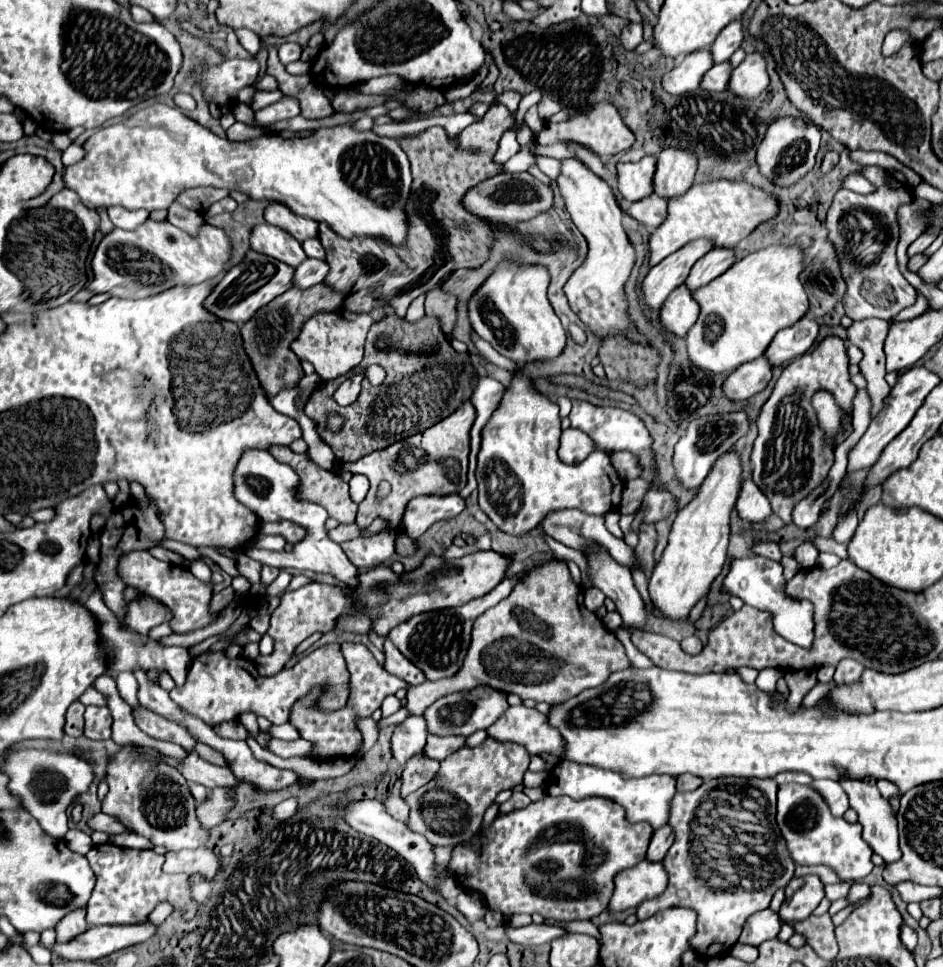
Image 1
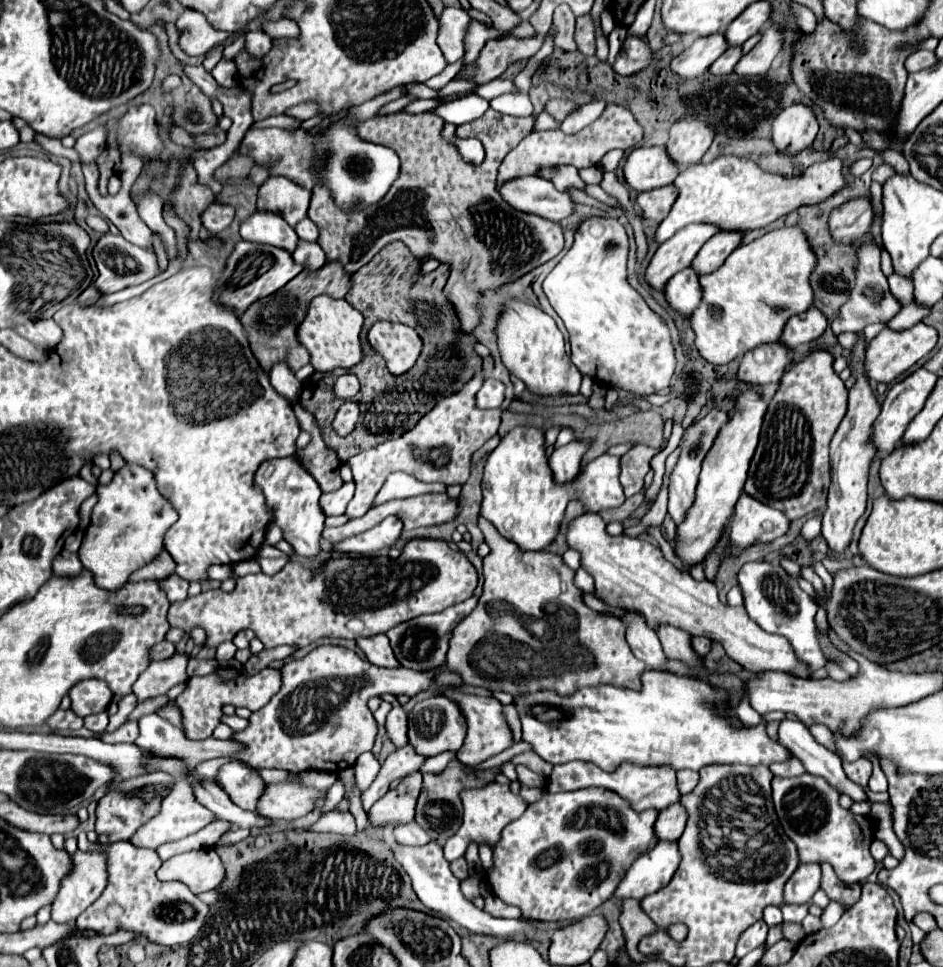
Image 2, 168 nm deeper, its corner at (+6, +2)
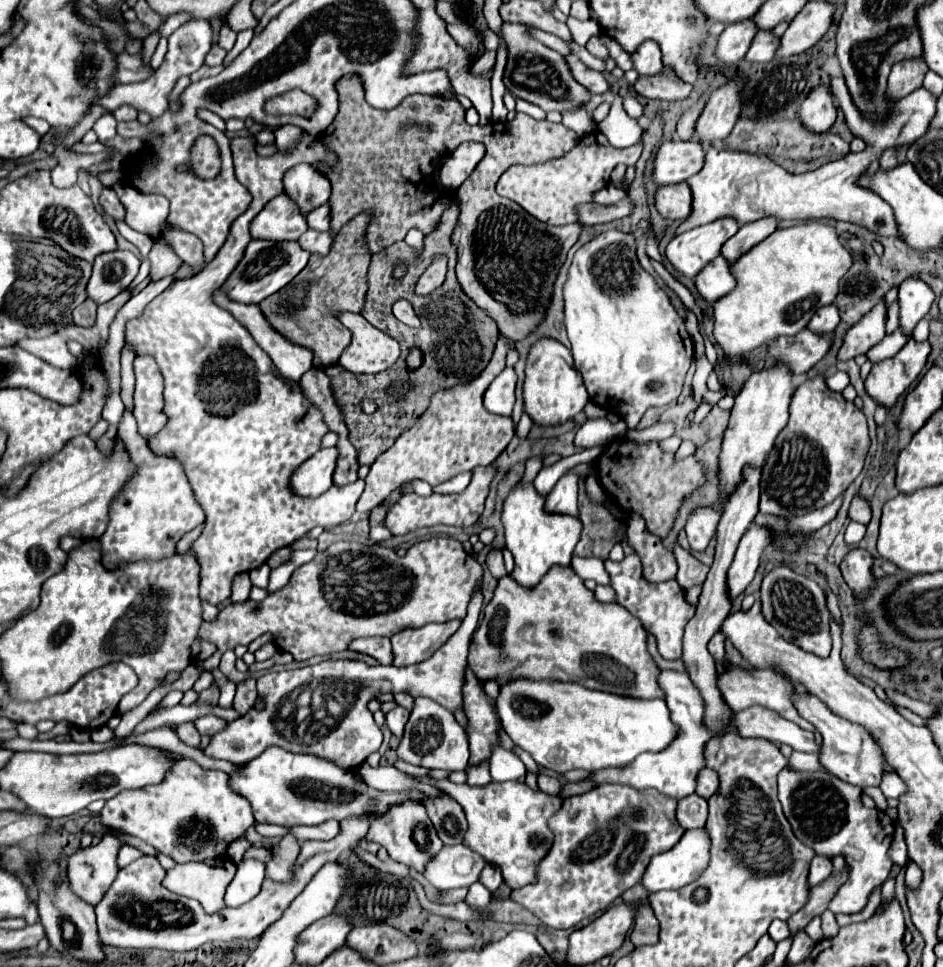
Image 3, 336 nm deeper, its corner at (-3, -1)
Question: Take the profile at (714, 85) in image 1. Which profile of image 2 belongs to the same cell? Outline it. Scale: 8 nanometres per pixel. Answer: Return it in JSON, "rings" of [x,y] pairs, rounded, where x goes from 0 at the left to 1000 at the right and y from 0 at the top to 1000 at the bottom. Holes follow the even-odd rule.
{"rings":[[[783,47],[783,49],[774,49],[764,61],[759,61],[757,63],[757,67],[753,69],[753,75],[755,78],[772,78],[772,75],[776,75],[778,73],[778,67],[787,61],[787,49]]]}

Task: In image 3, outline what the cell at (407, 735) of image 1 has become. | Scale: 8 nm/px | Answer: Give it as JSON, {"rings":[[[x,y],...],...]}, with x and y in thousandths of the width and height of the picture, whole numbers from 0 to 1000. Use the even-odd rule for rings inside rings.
{"rings":[[[419,732],[419,734],[415,734],[415,736],[410,736],[410,751],[413,751],[413,755],[421,761],[421,763],[425,763],[427,761],[427,755],[429,755],[429,749],[432,749],[432,740],[434,740],[434,734],[429,734],[429,732]]]}

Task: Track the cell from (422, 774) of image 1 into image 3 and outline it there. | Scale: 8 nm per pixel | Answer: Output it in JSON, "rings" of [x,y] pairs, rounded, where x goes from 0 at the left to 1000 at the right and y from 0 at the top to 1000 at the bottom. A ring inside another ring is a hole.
{"rings":[[[427,827],[425,831],[417,831],[406,844],[393,850],[393,856],[387,867],[410,877],[413,885],[419,891],[438,896],[444,902],[449,902],[449,893],[470,875],[470,871],[463,867],[463,860],[451,840],[451,834],[444,827]]]}

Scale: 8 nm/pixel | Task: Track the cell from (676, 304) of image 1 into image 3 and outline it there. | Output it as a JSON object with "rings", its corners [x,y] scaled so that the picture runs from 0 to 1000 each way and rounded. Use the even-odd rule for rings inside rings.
{"rings":[[[760,265],[737,285],[737,298],[741,306],[752,314],[773,304],[779,298],[779,290],[773,283],[773,273],[765,265]]]}

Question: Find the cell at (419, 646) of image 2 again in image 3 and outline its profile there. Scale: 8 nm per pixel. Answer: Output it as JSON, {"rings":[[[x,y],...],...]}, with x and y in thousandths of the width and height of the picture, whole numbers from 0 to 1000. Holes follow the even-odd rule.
{"rings":[[[476,641],[470,645],[451,645],[446,649],[432,649],[415,658],[417,666],[417,687],[436,689],[457,680],[476,658],[480,658],[489,647],[489,641]]]}

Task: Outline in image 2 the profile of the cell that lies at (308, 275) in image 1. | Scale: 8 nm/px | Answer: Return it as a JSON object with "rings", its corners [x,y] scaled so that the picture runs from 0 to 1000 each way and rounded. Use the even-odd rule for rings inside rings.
{"rings":[[[316,249],[316,255],[310,262],[310,266],[314,272],[322,274],[329,280],[339,278],[346,272],[346,264],[335,249]]]}

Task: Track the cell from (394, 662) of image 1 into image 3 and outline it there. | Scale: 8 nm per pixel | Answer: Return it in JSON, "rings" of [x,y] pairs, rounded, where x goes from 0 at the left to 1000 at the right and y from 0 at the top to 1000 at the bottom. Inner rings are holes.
{"rings":[[[381,660],[370,666],[372,672],[396,678],[402,687],[417,687],[417,672],[413,660]]]}

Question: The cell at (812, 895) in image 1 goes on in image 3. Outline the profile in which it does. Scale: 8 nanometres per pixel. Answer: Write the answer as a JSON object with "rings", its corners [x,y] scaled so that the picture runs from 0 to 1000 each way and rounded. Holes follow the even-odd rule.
{"rings":[[[864,885],[862,889],[860,889],[860,900],[858,900],[858,916],[862,918],[864,914],[871,914],[871,912],[875,912],[879,906],[881,906],[881,900],[883,900],[883,896],[881,896],[881,889],[875,885]]]}

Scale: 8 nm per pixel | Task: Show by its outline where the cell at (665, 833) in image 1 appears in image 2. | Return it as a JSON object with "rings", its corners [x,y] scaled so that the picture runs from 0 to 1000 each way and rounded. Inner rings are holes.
{"rings":[[[715,830],[700,839],[696,849],[696,863],[700,870],[717,870],[727,855],[727,837],[721,830]]]}

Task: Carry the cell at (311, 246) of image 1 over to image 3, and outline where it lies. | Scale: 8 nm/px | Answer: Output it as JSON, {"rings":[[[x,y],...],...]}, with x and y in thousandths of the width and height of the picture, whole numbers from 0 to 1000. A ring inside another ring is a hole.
{"rings":[[[343,211],[343,213],[338,213],[336,217],[328,219],[328,221],[326,221],[326,232],[328,232],[328,236],[332,236],[332,238],[349,240],[349,211]]]}

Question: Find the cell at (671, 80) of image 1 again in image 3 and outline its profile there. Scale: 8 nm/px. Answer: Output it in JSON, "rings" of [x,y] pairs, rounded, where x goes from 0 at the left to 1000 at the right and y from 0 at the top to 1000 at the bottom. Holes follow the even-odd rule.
{"rings":[[[788,21],[784,25],[769,27],[769,31],[765,33],[765,37],[760,41],[758,60],[769,66],[779,66],[779,64],[788,62],[792,48],[796,46],[801,35],[803,35],[803,29],[801,29],[799,21]]]}

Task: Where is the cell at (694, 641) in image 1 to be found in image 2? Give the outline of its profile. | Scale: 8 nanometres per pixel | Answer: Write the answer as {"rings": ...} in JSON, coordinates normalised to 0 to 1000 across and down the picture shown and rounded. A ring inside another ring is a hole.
{"rings":[[[736,659],[734,661],[734,669],[736,669],[736,673],[742,679],[747,679],[753,673],[753,669],[755,669],[755,661],[751,661],[751,659]]]}

